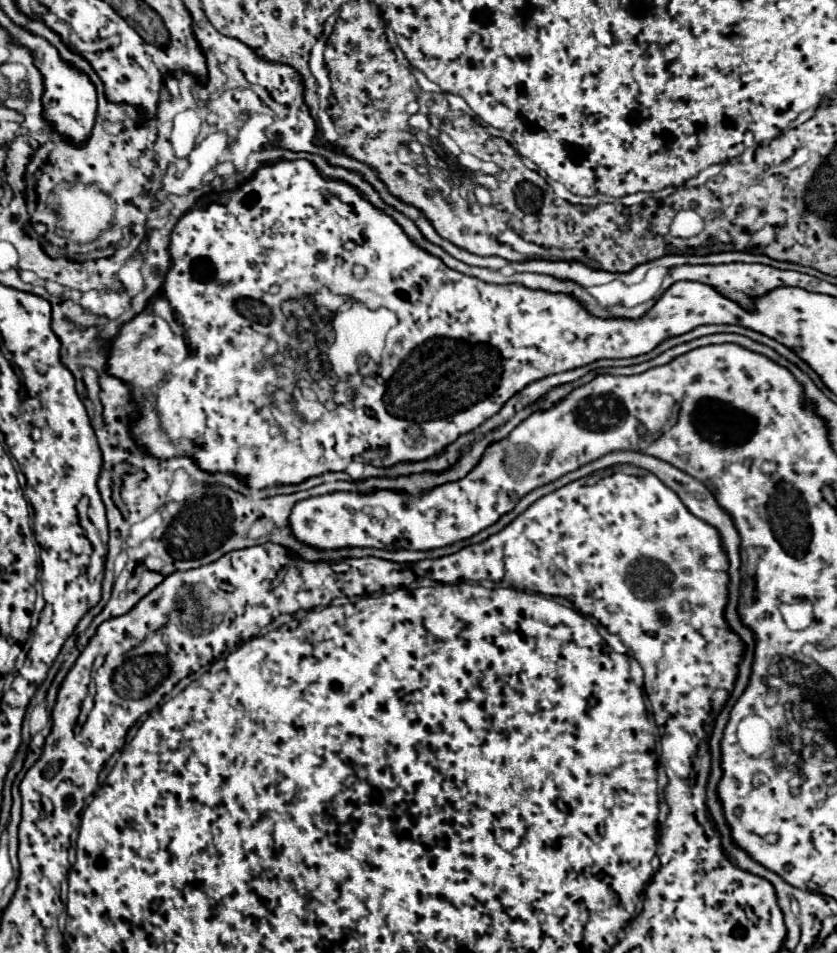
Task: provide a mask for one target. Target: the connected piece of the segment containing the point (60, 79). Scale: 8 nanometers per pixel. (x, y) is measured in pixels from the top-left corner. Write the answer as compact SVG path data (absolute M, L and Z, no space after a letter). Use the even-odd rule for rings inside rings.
M17 27L17 33L21 35L25 49L29 49L35 67L43 75L43 107L45 107L43 117L67 141L87 141L91 137L91 131L95 125L95 111L97 111L97 93L91 81L87 79L85 73L61 61L57 49L49 45L43 37L37 37L21 27ZM51 101L55 101L55 105L51 105Z

